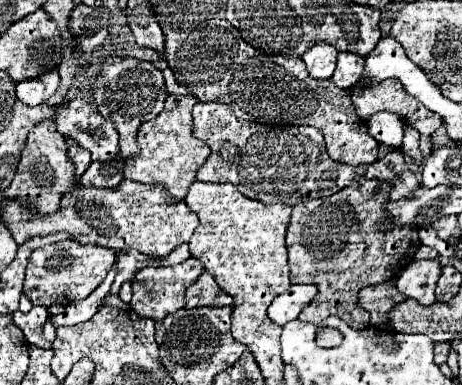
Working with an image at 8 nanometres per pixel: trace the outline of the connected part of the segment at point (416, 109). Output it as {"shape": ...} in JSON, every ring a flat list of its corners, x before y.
{"shape":[[386,79,382,83,372,83,368,85,366,81,362,85,354,85,352,87,352,103,356,107,356,113,362,121,368,121,374,113,378,111,390,111,394,115,398,115,406,125,412,125,420,135,432,135,440,125,442,125,442,117,436,115,434,111,426,109,422,103,418,103,418,99,414,99,398,79]]}

